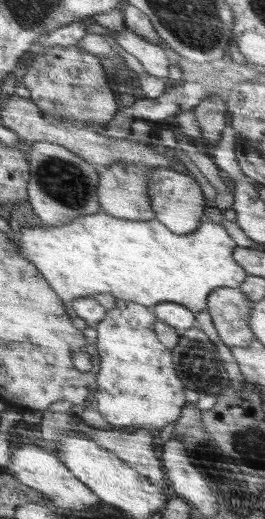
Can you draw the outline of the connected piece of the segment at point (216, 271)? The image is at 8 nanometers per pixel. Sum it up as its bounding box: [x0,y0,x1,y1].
[16,212,249,312]

